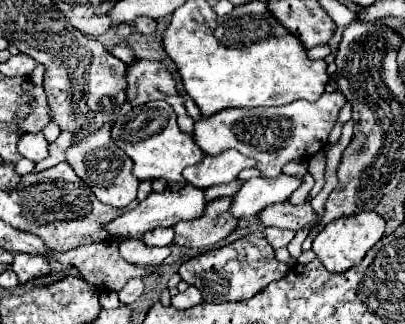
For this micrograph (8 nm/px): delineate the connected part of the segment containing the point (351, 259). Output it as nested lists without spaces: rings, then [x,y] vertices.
[[[361,212],[357,216],[339,218],[339,220],[333,220],[331,224],[327,224],[315,236],[313,252],[317,254],[317,258],[329,272],[341,274],[345,270],[353,268],[355,264],[359,264],[365,258],[365,254],[383,238],[383,234],[385,234],[385,220],[377,212]]]

